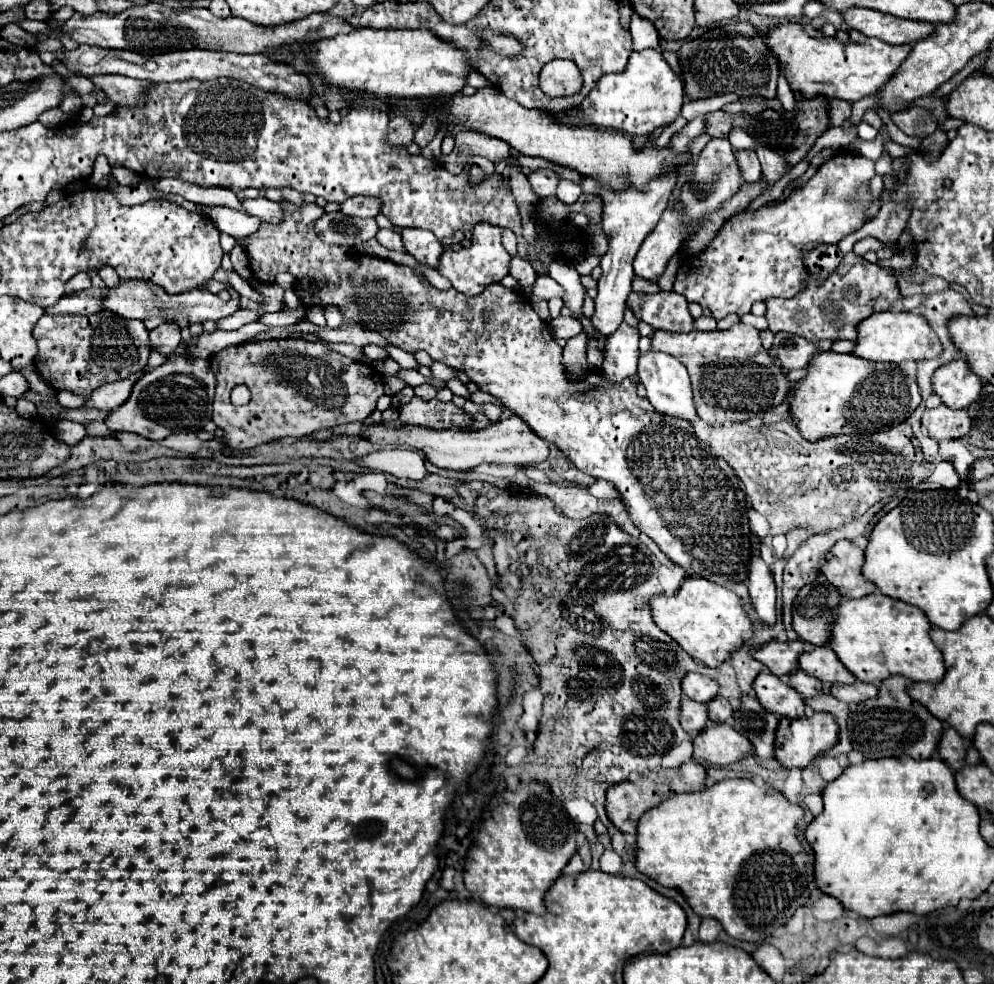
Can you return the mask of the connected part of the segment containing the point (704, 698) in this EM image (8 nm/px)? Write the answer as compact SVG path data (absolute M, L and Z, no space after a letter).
M689 672L683 682L681 682L681 690L687 698L691 700L697 700L697 702L711 702L715 696L717 696L717 690L719 690L719 684L707 676L701 676L701 674L695 674L695 672Z

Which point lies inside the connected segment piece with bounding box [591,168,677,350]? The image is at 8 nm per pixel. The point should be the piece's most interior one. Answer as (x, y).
(630, 216)

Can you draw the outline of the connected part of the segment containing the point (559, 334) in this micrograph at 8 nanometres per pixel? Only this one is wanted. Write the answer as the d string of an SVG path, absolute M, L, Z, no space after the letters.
M561 314L559 318L551 320L551 330L553 330L553 336L555 336L555 338L569 340L569 338L577 336L577 334L583 330L583 326L581 326L579 318L569 316L569 314Z

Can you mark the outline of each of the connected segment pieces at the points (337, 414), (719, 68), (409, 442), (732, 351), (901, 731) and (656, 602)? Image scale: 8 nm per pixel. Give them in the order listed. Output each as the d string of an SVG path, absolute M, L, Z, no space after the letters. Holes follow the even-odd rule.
M285 338L269 342L247 342L241 346L225 348L215 358L211 358L211 370L217 380L217 394L213 402L213 422L225 432L225 442L235 450L255 448L265 442L281 440L285 436L303 438L321 428L333 428L347 422L363 422L373 410L377 400L385 394L383 376L371 372L365 362L349 360L321 342L307 342L303 338ZM237 384L245 384L251 390L249 404L237 408L231 404L229 396Z
M747 22L717 26L695 40L685 40L679 50L679 62L689 100L711 98L729 92L739 96L761 96L765 100L773 100L777 96L779 64L771 56L765 38Z
M511 416L507 420L501 420L497 424L491 424L483 430L429 430L423 426L385 426L385 424L373 424L363 426L361 438L383 444L383 446L411 446L415 450L421 450L425 458L439 466L449 470L471 470L479 464L517 464L517 466L537 466L539 462L547 460L551 442L545 442L529 426L517 418Z
M741 322L731 326L729 330L713 330L713 332L691 330L689 334L679 334L679 332L655 330L651 336L651 350L671 354L687 368L691 376L691 384L693 384L693 398L695 398L697 414L709 426L721 426L727 422L743 422L753 416L763 416L767 408L773 408L785 402L785 398L789 396L793 388L793 384L785 378L783 368L771 362L771 356L761 346L759 330Z
M903 676L885 678L885 682L881 682L879 686L877 698L857 704L855 712L849 714L847 730L851 744L867 760L899 756L899 754L909 754L915 760L921 760L921 758L931 758L935 754L943 724L933 714L929 714L929 710L911 700L905 688L907 684Z
M699 576L685 578L673 596L653 596L649 600L649 608L653 622L665 634L669 634L689 656L701 660L709 668L721 666L733 650L745 644L745 636L751 634L751 620L743 610L739 596Z

